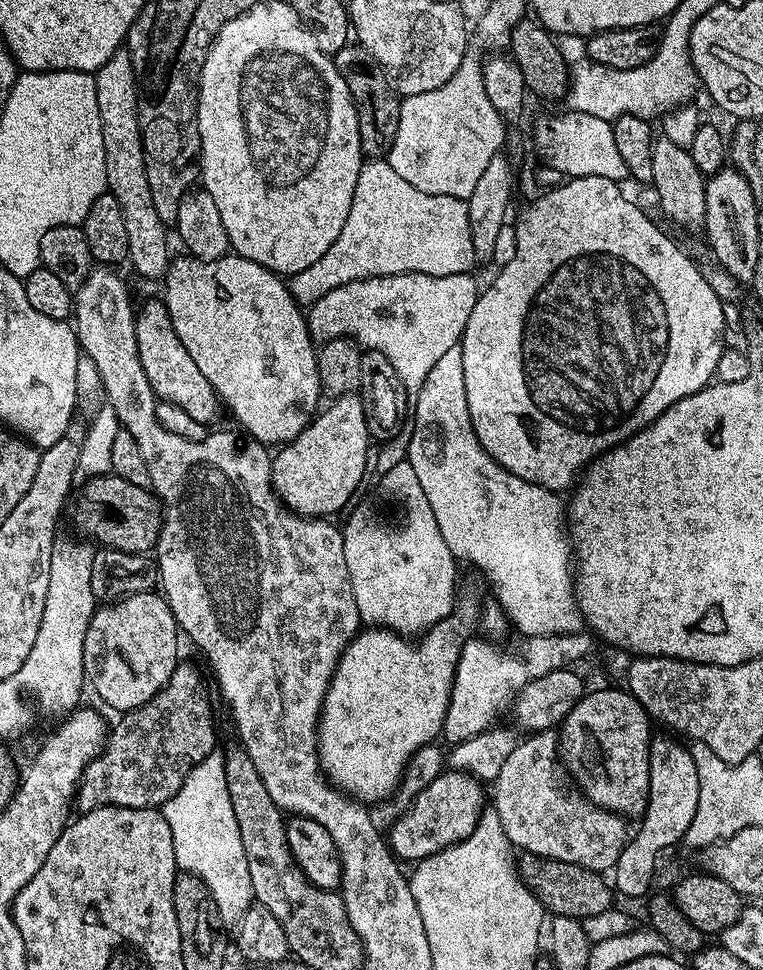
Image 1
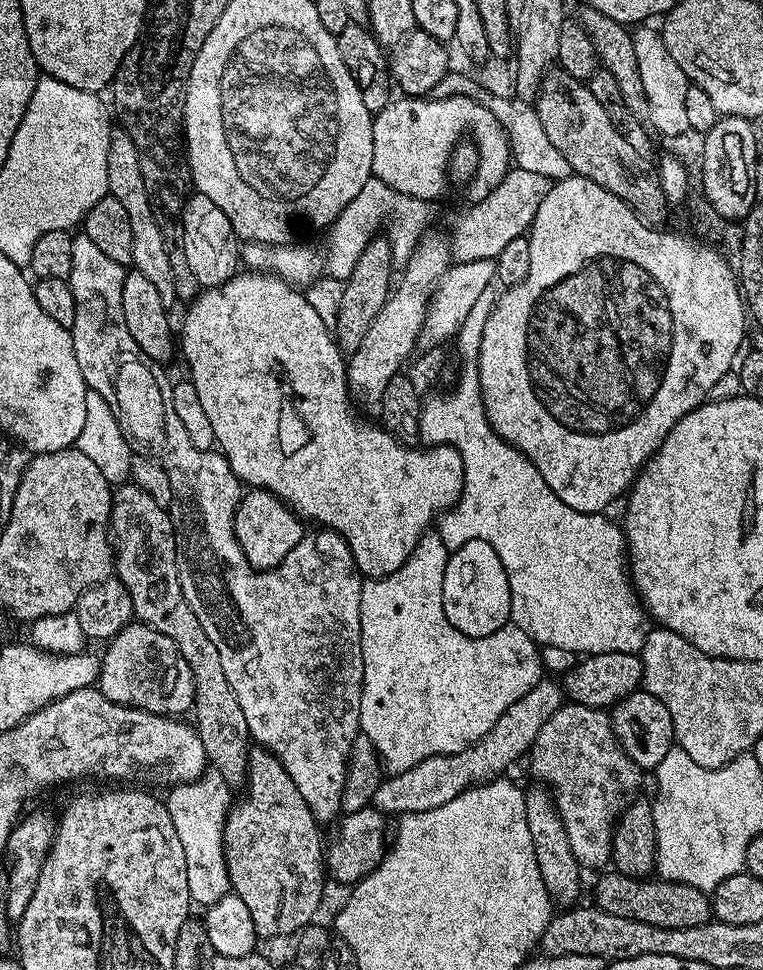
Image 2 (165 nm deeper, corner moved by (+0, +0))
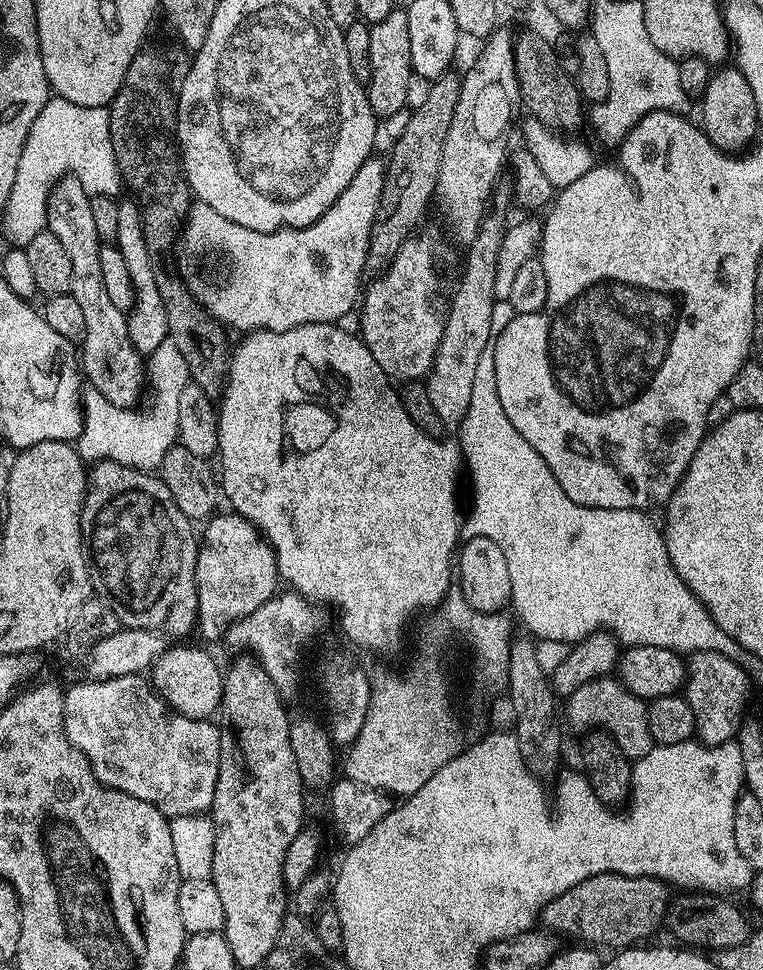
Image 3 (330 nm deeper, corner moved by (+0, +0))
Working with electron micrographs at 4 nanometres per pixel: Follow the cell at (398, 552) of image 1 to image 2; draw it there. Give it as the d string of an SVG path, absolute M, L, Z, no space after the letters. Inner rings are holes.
M429 530L424 533L418 546L414 548L414 554L410 554L410 558L406 558L402 567L394 570L388 576L365 579L360 585L360 629L362 630L362 662L364 663L360 731L370 738L383 767L392 774L410 770L414 766L418 766L418 762L426 762L426 758L458 754L462 750L474 746L474 742L483 738L490 730L490 726L494 726L494 722L498 722L498 718L502 718L502 714L506 714L506 710L510 710L510 706L514 706L514 702L518 702L518 698L522 698L522 694L526 694L526 690L533 688L545 675L544 664L540 661L541 649L536 641L531 640L515 624L509 622L496 633L490 634L489 637L467 637L454 626L450 626L442 604L443 575L449 555L449 550L442 542L439 531Z

